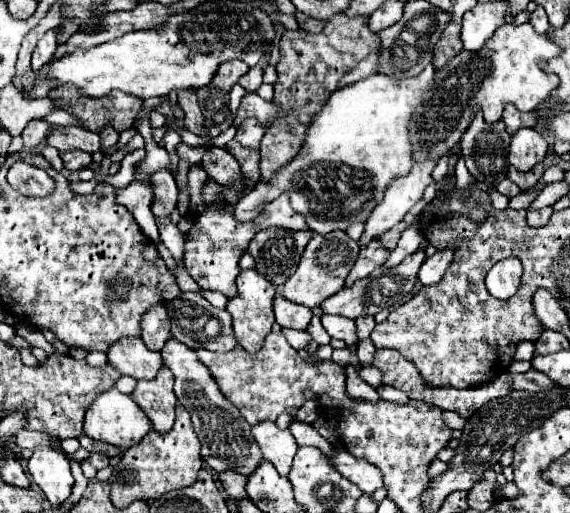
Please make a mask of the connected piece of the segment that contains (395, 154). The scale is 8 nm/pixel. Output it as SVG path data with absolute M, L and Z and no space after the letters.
M429 64L421 75L399 83L391 81L387 75L371 75L335 91L323 105L323 111L311 121L303 151L299 151L271 183L259 179L255 189L243 195L235 205L235 219L251 221L265 203L279 193L289 193L291 207L301 213L309 229L319 235L337 229L345 231L355 221L365 223L375 203L381 203L387 185L407 175L413 167L407 123L421 105L434 72L435 67Z

